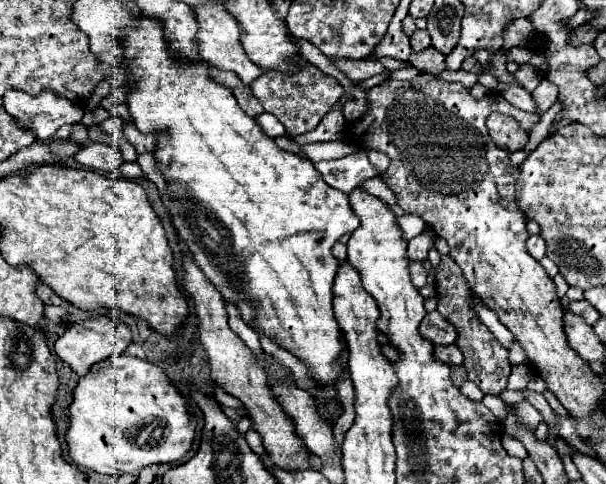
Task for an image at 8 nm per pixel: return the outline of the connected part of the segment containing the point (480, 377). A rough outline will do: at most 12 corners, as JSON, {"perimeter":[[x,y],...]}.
{"perimeter":[[459,266],[437,268],[439,314],[459,332],[467,378],[485,394],[507,386],[507,350],[471,312]]}

